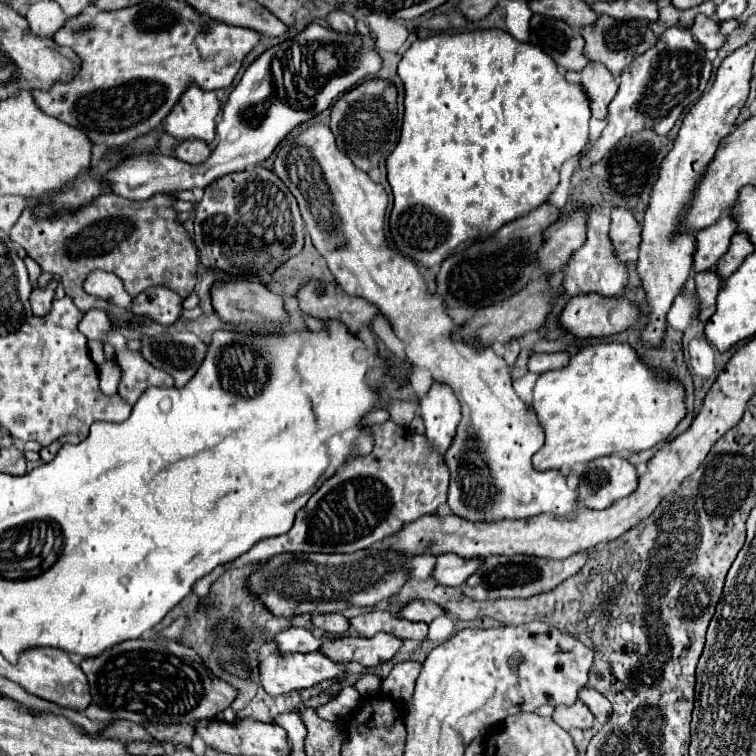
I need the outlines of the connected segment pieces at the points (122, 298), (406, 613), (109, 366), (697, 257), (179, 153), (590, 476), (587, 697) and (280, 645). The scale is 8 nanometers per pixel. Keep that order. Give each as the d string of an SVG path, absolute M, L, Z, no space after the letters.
M103 270L91 271L83 283L83 289L85 293L107 299L117 307L125 309L131 307L131 296L123 289L123 283L119 281L119 277L113 273Z
M413 599L409 601L405 607L401 607L401 617L409 619L409 621L423 621L423 623L431 623L435 617L443 615L445 611L433 603L433 601L423 601L423 599Z
M107 360L103 365L99 365L99 389L105 395L115 395L117 393L117 383L119 383L119 375L121 369L117 367L115 360Z
M723 215L713 227L699 231L695 235L697 247L695 247L695 255L693 255L693 273L713 269L717 265L719 257L727 251L733 233L735 233L733 221L727 215Z
M181 141L177 147L175 147L175 153L173 153L177 159L181 161L187 161L187 163L203 163L209 155L211 155L211 147L203 141Z
M601 457L587 465L579 475L577 499L585 509L611 507L617 499L637 489L637 473L631 463L621 457Z
M585 687L579 691L579 699L589 707L589 711L595 715L595 719L599 723L607 723L607 719L611 715L611 703L601 693Z
M297 627L279 631L273 637L273 643L275 643L277 651L281 651L281 653L311 653L311 651L319 651L319 647L321 647L319 637L315 637L307 629L297 629Z

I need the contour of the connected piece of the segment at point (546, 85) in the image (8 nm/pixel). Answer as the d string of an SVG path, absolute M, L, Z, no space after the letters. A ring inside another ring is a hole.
M477 29L477 31L467 31L467 33L455 33L455 35L439 33L439 35L433 35L427 39L417 39L407 49L403 59L399 61L397 75L403 79L403 85L405 85L405 117L403 117L399 143L385 161L387 181L389 181L389 185L393 189L393 197L395 197L395 205L389 215L389 231L393 235L395 249L403 257L407 257L415 263L421 263L425 267L441 265L447 257L465 251L475 241L487 239L497 229L501 229L505 223L519 219L519 217L527 215L529 211L537 209L541 203L545 203L549 193L559 183L561 165L567 159L579 155L587 145L591 111L589 111L589 99L587 99L585 91L581 87L577 87L575 83L567 83L565 77L561 77L557 73L557 65L553 63L553 59L549 59L549 55L545 55L545 51L541 51L541 47L531 45L531 43L519 43L503 29Z

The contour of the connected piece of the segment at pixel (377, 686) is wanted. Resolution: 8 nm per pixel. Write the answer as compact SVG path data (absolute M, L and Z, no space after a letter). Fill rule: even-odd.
M365 673L365 675L361 675L361 677L357 679L355 689L361 693L361 697L379 695L379 691L381 691L381 677L371 675L371 673Z

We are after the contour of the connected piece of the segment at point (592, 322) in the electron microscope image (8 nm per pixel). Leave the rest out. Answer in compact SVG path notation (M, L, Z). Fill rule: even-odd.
M581 293L577 297L571 297L571 301L565 305L565 309L559 315L561 327L577 337L577 339L589 339L589 337L607 337L625 331L637 321L637 307L631 305L625 297L603 297L597 293Z

